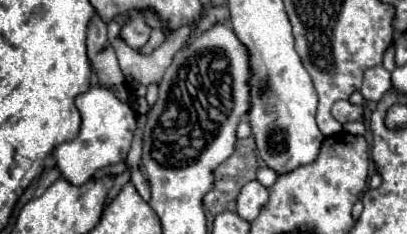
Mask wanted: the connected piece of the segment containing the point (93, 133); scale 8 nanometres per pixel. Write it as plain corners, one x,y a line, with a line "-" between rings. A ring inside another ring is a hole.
91,83
91,87
75,97
75,105
81,113
79,135
67,143
61,143
53,155
61,177
73,181
73,185
83,185
95,171
123,161
129,153
133,133
137,129
137,113
129,103
119,101
113,87
103,87
101,83

